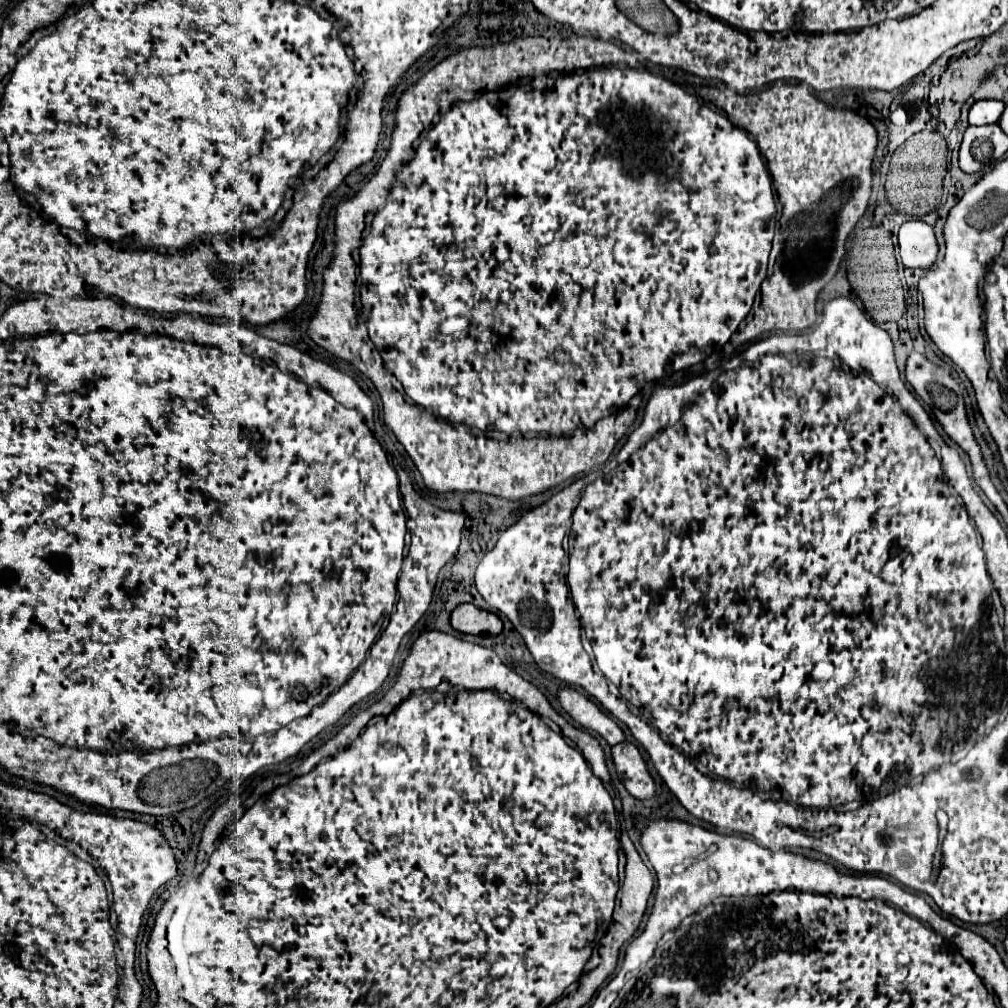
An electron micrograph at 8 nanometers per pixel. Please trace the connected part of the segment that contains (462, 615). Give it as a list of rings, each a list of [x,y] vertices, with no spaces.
[[[465,603],[453,609],[451,627],[459,633],[469,633],[469,635],[481,635],[481,633],[499,635],[503,629],[503,623],[497,615]]]

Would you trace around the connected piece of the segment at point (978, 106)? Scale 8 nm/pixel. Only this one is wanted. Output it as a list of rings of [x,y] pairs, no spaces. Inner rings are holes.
[[[985,99],[985,101],[975,101],[975,105],[969,109],[969,123],[971,125],[989,125],[997,123],[1001,113],[1005,109],[1003,101],[995,99]]]

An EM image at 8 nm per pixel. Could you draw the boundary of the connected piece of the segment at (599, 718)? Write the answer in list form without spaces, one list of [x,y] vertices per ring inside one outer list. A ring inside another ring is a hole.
[[[561,687],[557,693],[557,701],[559,705],[565,709],[565,713],[571,715],[573,721],[577,721],[581,727],[595,731],[597,735],[601,735],[609,745],[617,745],[621,741],[625,741],[623,731],[619,729],[619,725],[609,719],[599,705],[595,705],[589,697],[585,697],[583,693],[579,693],[577,689],[571,687]]]

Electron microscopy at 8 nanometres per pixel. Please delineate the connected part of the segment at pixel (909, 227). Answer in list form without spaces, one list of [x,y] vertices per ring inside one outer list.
[[[921,219],[905,221],[899,227],[899,253],[905,267],[931,267],[937,257],[933,227]]]

